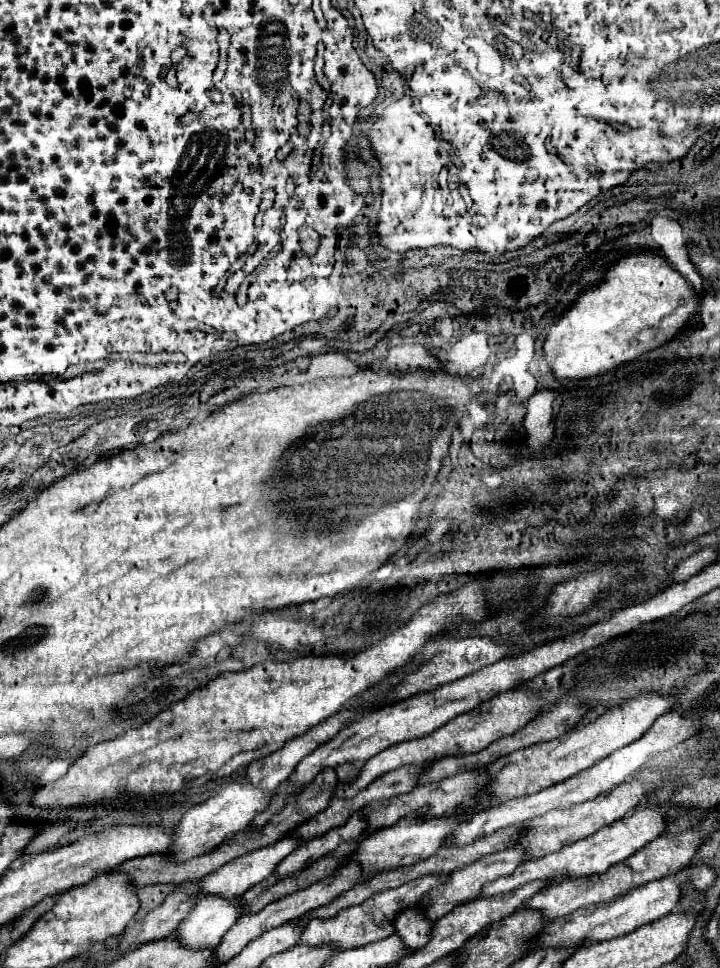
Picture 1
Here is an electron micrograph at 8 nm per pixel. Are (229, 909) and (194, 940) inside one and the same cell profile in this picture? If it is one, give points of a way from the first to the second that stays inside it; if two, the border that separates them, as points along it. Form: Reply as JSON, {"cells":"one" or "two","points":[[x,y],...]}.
{"cells":"one","points":[[211,925]]}

